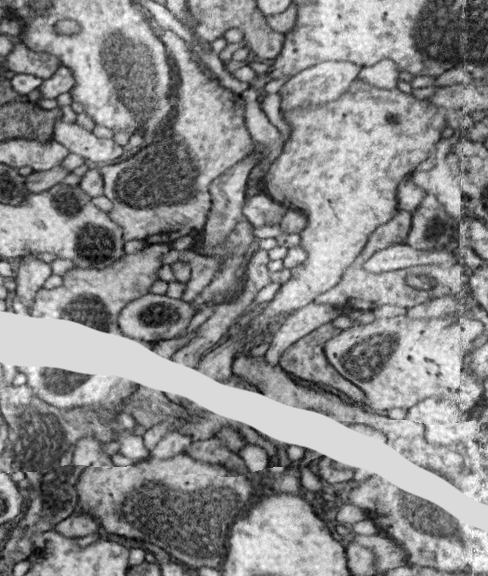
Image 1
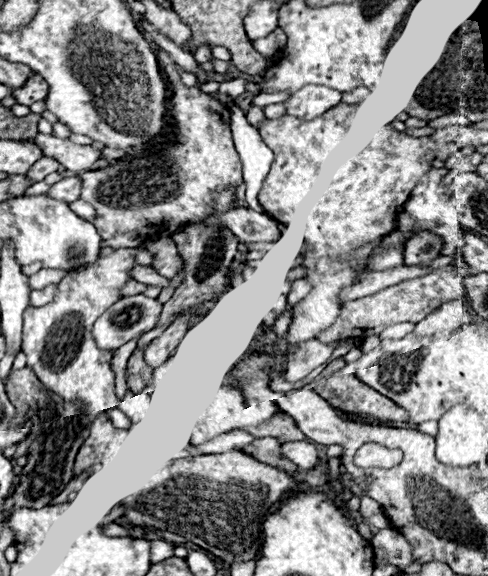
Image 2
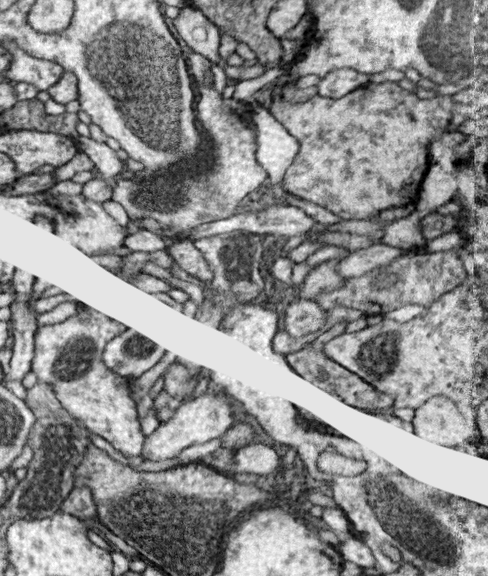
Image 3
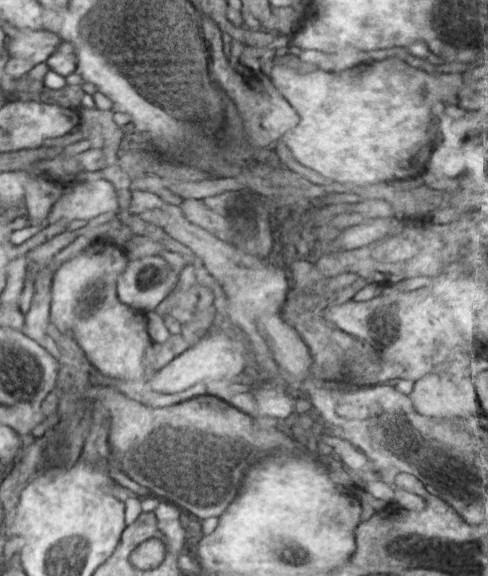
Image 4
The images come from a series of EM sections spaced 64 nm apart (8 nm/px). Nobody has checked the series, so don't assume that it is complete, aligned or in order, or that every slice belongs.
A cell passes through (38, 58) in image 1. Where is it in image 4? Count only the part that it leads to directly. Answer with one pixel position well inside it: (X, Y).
(36, 47)

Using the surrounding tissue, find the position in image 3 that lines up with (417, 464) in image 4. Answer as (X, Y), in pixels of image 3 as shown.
(394, 530)

